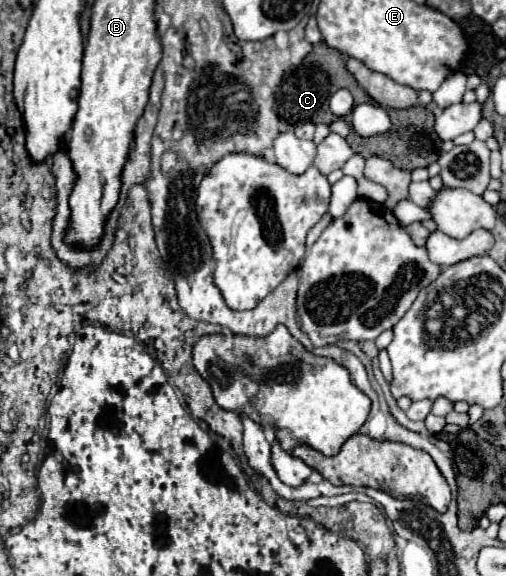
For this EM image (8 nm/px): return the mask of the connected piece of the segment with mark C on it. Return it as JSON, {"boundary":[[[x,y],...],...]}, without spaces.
{"boundary":[[[325,42],[315,44],[313,52],[309,56],[305,56],[303,62],[283,78],[283,84],[277,92],[277,112],[279,112],[281,120],[291,126],[305,124],[305,122],[331,124],[333,120],[337,120],[337,116],[329,110],[329,96],[333,92],[337,92],[339,88],[347,88],[353,94],[355,104],[373,102],[367,96],[367,92],[357,84],[357,80],[347,72],[347,68],[345,68],[347,58],[349,58],[347,54],[341,54],[339,50],[329,48]]]}

